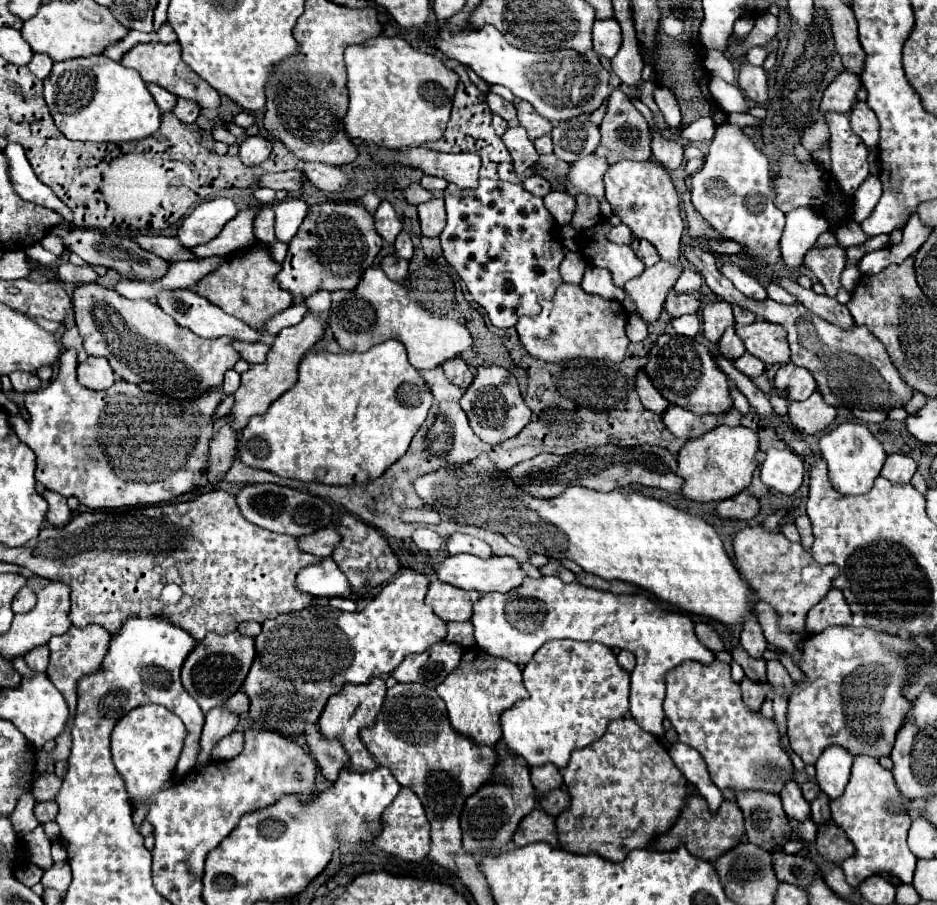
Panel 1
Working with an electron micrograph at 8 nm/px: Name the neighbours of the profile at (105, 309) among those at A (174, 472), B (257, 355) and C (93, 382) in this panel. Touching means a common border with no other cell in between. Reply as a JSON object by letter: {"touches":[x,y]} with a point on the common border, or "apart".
{"A":{"touches":[164,396]},"B":{"touches":[235,349]},"C":{"touches":[108,363]}}

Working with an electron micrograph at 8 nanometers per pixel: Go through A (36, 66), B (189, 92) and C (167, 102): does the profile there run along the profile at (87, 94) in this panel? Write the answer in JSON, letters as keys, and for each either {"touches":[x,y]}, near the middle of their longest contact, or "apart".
{"A":{"touches":[49,71]},"B":{"touches":[135,70]},"C":{"touches":[153,99]}}

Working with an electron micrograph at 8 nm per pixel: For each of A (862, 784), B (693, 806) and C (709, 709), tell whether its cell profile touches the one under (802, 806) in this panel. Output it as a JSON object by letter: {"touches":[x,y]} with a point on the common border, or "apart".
{"A":"apart","B":"apart","C":{"touches":[784,784]}}

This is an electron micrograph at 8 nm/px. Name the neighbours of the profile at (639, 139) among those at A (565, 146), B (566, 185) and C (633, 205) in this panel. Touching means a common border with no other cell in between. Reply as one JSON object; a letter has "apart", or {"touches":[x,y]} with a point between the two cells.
{"A":{"touches":[600,139]},"B":{"touches":[602,157]},"C":{"touches":[630,158]}}

